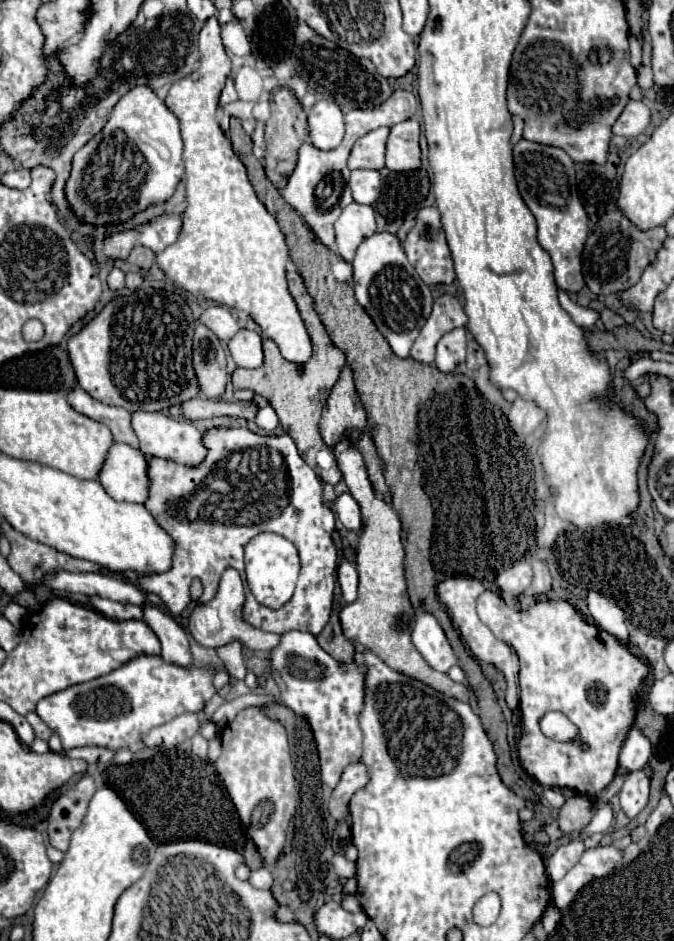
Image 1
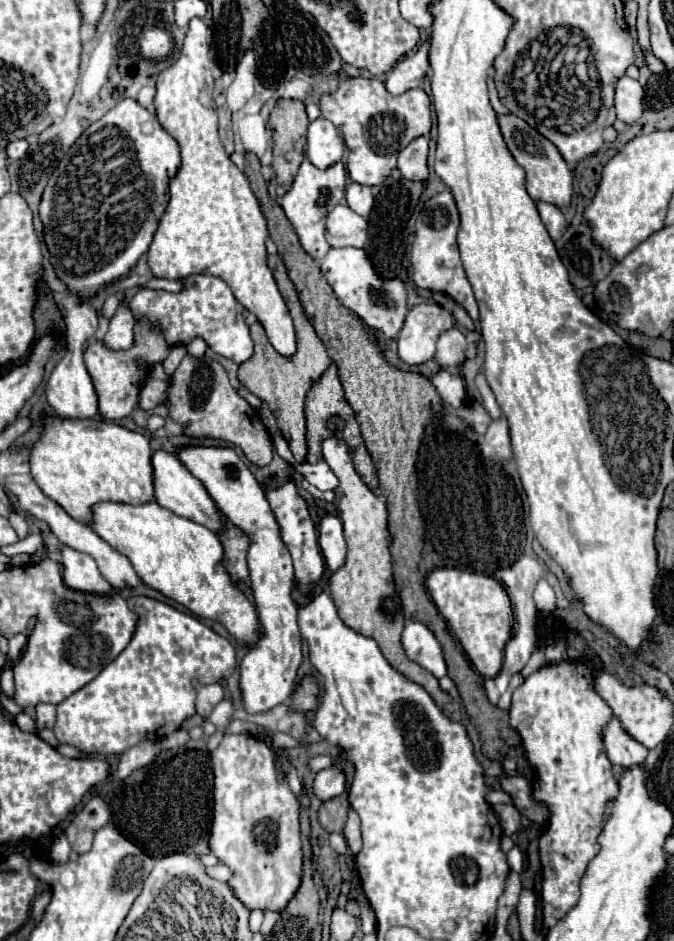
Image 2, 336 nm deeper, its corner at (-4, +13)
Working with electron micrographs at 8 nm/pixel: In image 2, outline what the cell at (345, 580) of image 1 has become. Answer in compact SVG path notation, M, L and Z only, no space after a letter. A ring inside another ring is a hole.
M323 516L319 524L319 546L323 550L327 568L331 572L345 566L347 544L345 544L345 534L343 534L343 524L337 516Z

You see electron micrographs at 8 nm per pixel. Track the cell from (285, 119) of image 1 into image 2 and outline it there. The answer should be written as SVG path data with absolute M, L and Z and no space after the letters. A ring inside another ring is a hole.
M281 98L271 112L269 124L273 128L273 172L275 182L289 190L299 164L305 158L307 144L307 112L301 100Z

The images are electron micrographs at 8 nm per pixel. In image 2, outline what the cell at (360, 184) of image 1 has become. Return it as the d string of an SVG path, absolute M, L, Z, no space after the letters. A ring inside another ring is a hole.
M353 182L353 184L349 184L345 198L347 198L347 206L351 210L355 210L361 216L369 216L371 208L373 208L373 192L369 186Z

